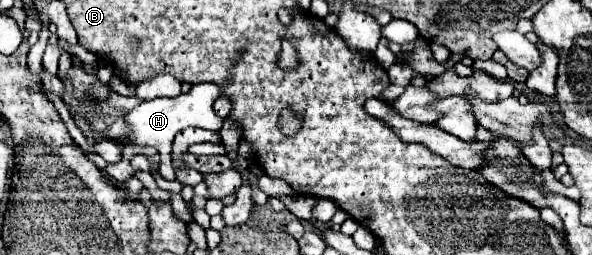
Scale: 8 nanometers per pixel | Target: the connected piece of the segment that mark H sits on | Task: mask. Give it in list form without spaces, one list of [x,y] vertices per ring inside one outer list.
[[[194,84],[192,90],[186,92],[186,94],[180,94],[180,96],[174,96],[174,98],[154,98],[154,100],[142,102],[140,106],[136,106],[126,116],[126,124],[130,128],[126,144],[132,144],[132,146],[154,146],[160,152],[159,174],[168,181],[176,180],[171,156],[174,136],[180,130],[188,128],[188,126],[218,132],[222,128],[224,120],[216,116],[216,112],[212,110],[212,104],[220,96],[224,96],[224,90],[218,84]]]

